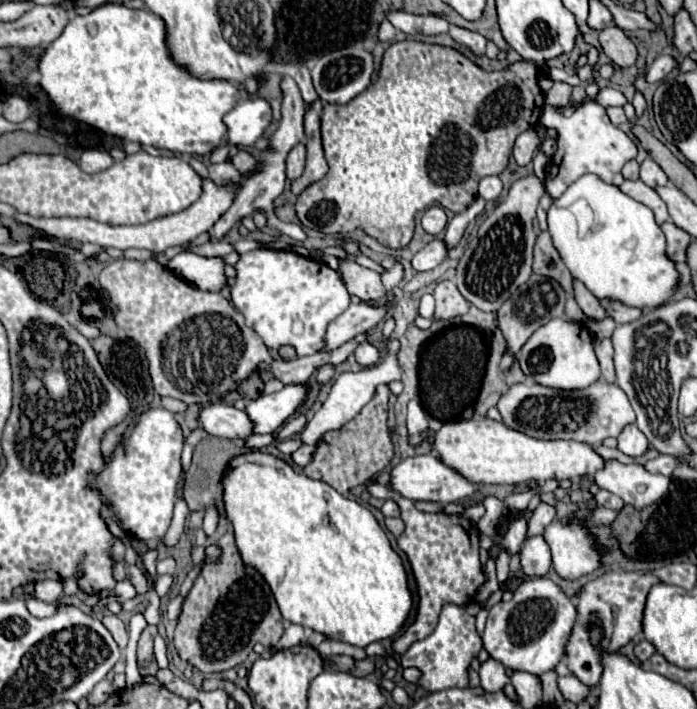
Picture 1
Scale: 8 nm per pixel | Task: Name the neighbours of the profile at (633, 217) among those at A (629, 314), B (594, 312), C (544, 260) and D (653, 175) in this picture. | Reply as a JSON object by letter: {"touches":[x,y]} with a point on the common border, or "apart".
{"A":{"touches":[627,305]},"B":{"touches":[587,288]},"C":{"touches":[559,254]},"D":"apart"}

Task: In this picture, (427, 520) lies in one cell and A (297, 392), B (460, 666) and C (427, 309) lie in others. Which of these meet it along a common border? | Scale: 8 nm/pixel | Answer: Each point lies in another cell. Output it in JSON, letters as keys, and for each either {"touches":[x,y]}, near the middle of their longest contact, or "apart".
{"A":"apart","B":{"touches":[435,627]},"C":"apart"}

